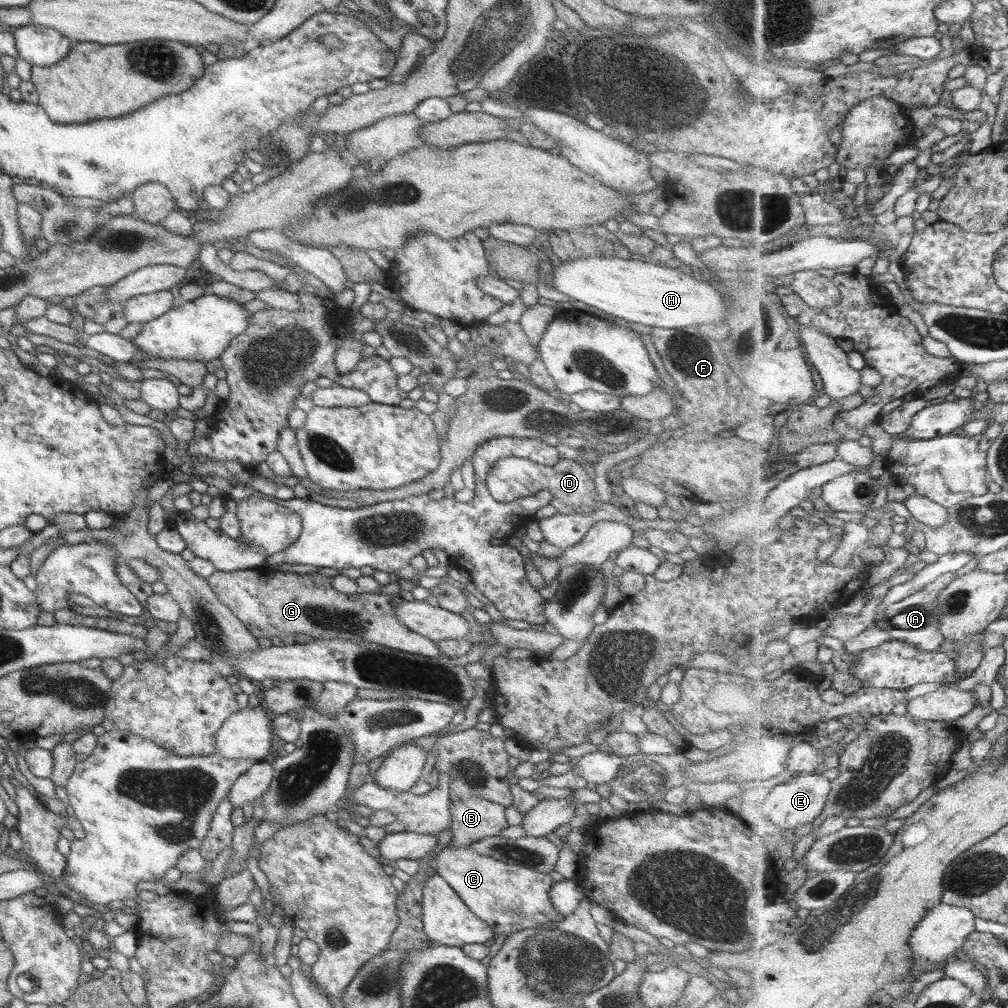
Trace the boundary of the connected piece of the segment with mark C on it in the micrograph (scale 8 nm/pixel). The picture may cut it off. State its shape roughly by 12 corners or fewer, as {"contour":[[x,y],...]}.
{"contour":[[446,846],[440,876],[493,934],[561,916],[547,873]]}

